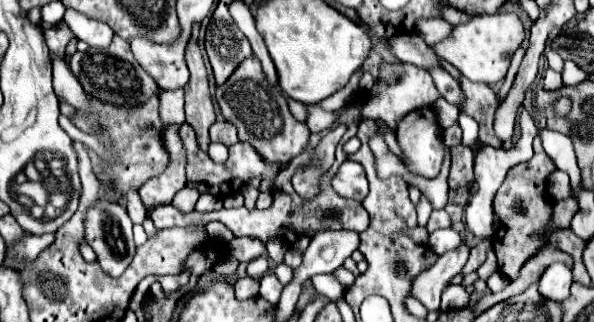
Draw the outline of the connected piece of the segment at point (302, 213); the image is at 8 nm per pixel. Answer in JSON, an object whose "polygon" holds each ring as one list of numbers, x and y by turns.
{"polygon":[[334,162,331,168,325,172,320,179,320,195,316,199,302,199,300,195,294,193,292,183,286,177,276,179,272,195,274,195,274,203,270,209,266,211,248,211,244,207,240,209,220,209,220,211,212,211,208,213,210,221,218,219,222,221,235,237,252,236,268,241,270,237,280,237,284,239,290,247,296,247,300,251,304,251,310,243,310,237,316,231,322,229,354,229,354,231,364,231,368,229,370,217,368,211,362,207,362,203,352,201,352,199,344,199,340,197,334,189,332,189,331,178,335,175,338,168,343,162]]}

